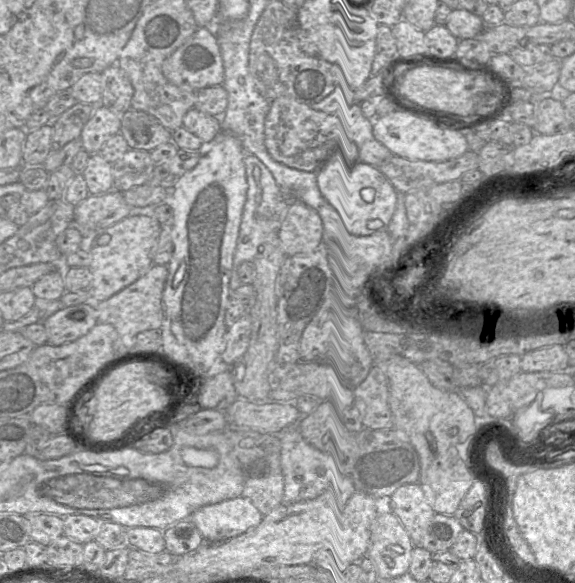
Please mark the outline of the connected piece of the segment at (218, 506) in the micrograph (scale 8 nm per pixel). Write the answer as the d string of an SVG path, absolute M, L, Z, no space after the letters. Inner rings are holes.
M241 496L203 506L194 511L190 519L205 542L220 542L253 529L263 515L250 499Z

